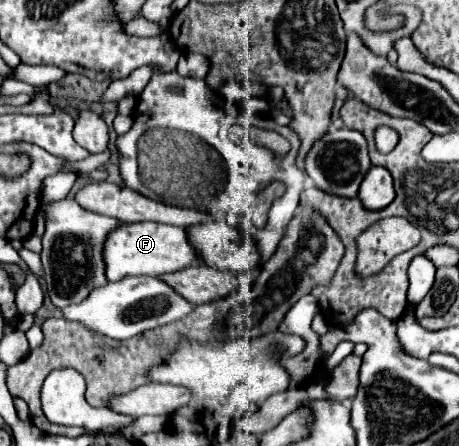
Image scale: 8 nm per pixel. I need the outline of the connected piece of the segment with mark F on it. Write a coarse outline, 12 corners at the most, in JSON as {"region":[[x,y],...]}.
{"region":[[136,222],[104,240],[106,278],[198,260],[184,228]]}

